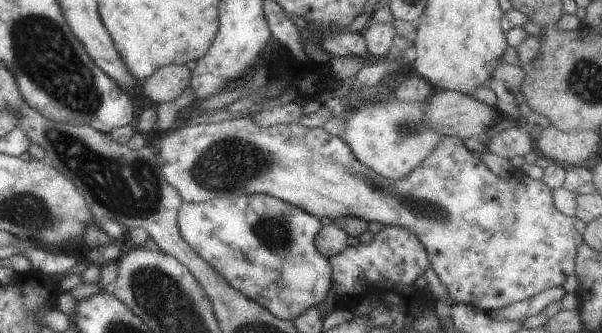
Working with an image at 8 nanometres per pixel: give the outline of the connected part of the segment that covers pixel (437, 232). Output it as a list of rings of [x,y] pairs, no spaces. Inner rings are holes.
[[[241,116],[208,124],[189,124],[186,122],[184,126],[174,126],[174,128],[168,129],[163,133],[158,138],[158,146],[156,146],[155,155],[158,168],[160,169],[162,180],[174,188],[182,201],[207,201],[213,198],[234,199],[237,196],[247,195],[248,193],[262,193],[263,195],[279,198],[281,201],[317,216],[319,219],[331,218],[334,220],[340,217],[356,217],[366,222],[378,222],[378,224],[383,224],[385,227],[395,226],[408,229],[408,232],[411,232],[421,242],[427,254],[429,264],[432,265],[434,274],[436,274],[442,286],[446,288],[449,298],[454,303],[472,305],[486,312],[505,307],[516,301],[529,299],[531,296],[546,289],[560,287],[566,279],[573,276],[575,254],[578,247],[583,243],[581,234],[574,230],[574,217],[560,213],[552,205],[552,198],[550,197],[552,191],[540,179],[516,176],[514,181],[510,182],[495,176],[482,163],[479,157],[472,155],[464,147],[459,138],[442,138],[434,147],[434,150],[426,158],[423,158],[417,167],[414,167],[408,174],[405,174],[403,178],[390,180],[372,172],[367,166],[358,162],[354,155],[349,152],[348,145],[341,138],[329,135],[327,132],[324,132],[322,127],[307,128],[295,121],[288,124],[261,127],[250,121],[248,116]]]

